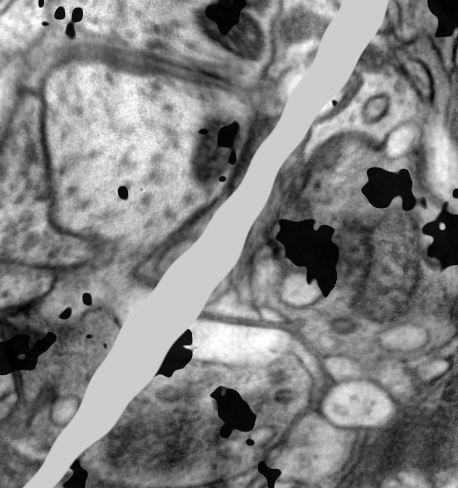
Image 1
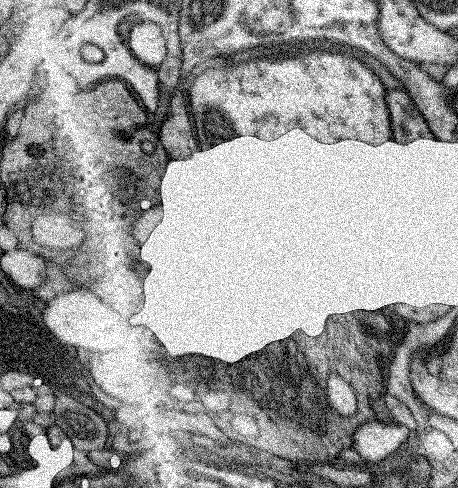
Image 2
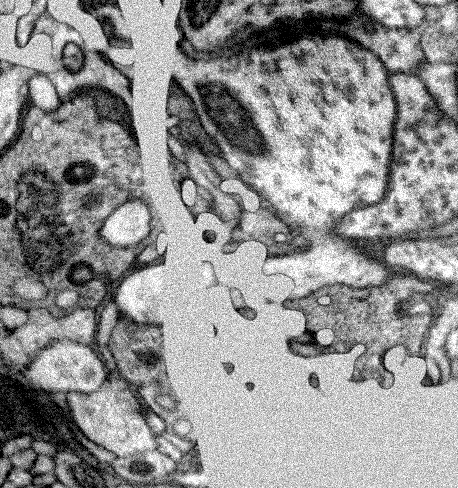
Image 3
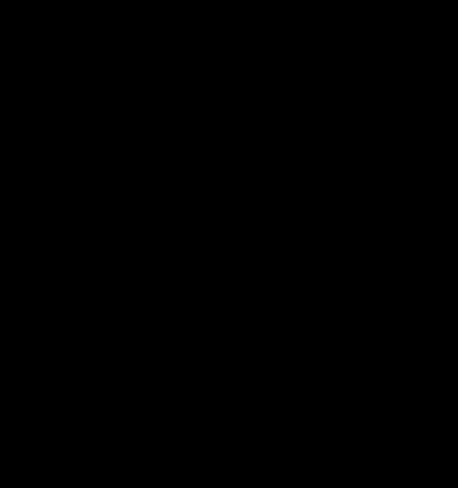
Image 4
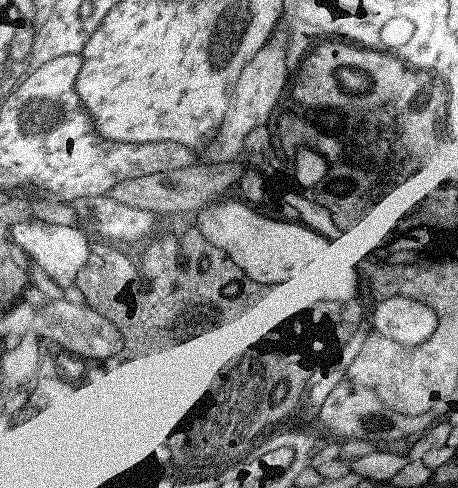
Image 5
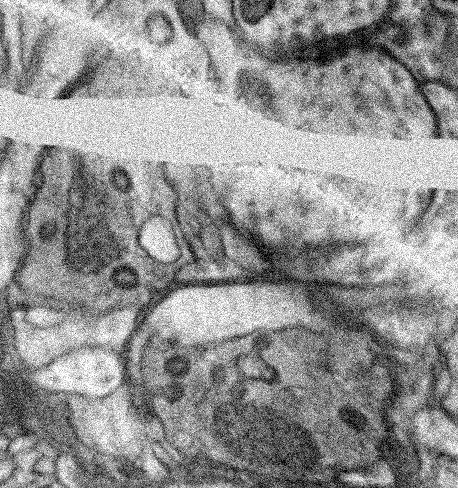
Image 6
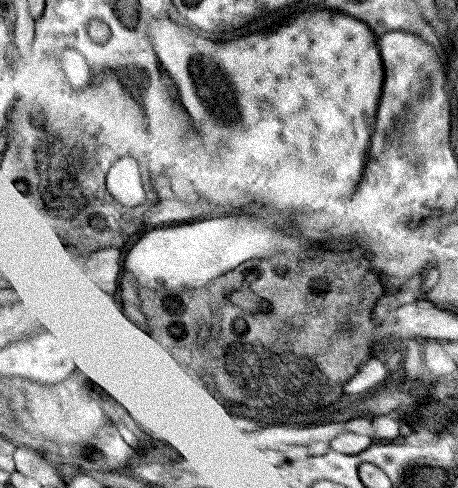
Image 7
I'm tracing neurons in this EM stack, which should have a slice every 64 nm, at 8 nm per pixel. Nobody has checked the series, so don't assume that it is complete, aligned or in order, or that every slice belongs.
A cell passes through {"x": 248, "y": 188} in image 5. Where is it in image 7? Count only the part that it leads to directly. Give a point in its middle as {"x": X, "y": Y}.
{"x": 183, "y": 190}

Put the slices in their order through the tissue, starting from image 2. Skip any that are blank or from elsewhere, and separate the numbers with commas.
2, 1, 3, 6, 7, 5

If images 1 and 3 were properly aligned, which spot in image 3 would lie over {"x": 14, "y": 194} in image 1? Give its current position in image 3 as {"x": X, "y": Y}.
{"x": 427, "y": 159}

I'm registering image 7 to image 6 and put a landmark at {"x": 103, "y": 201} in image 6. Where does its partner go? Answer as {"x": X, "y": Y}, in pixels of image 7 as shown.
{"x": 71, "y": 153}

